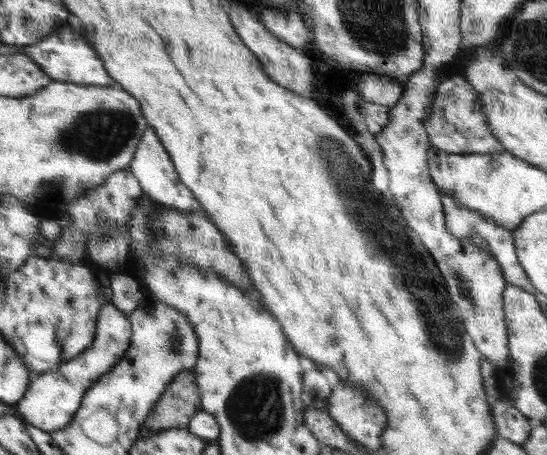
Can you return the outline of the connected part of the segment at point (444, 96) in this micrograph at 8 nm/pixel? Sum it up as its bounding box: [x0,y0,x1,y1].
[424,76,505,155]

